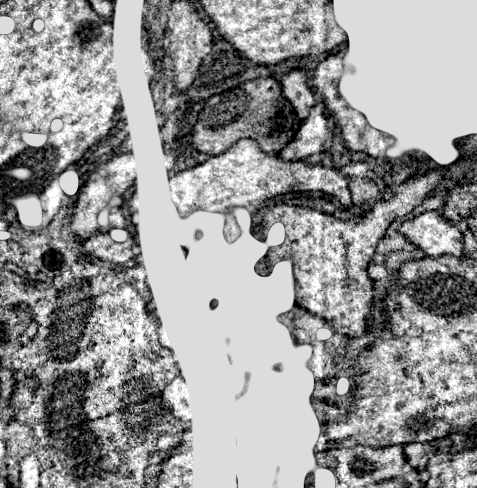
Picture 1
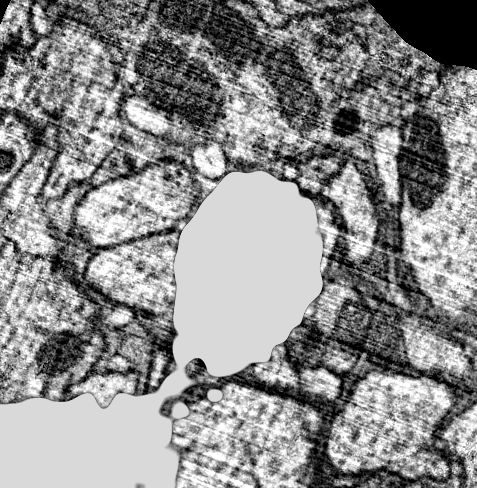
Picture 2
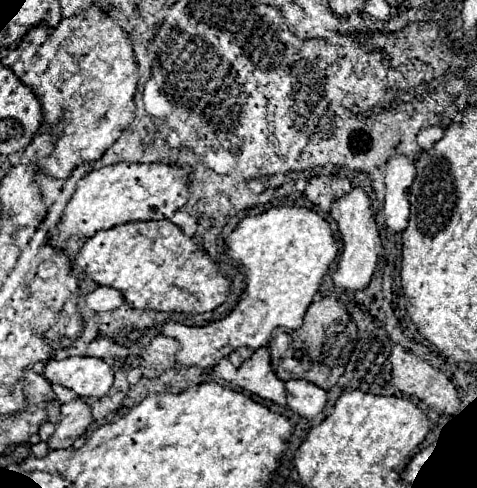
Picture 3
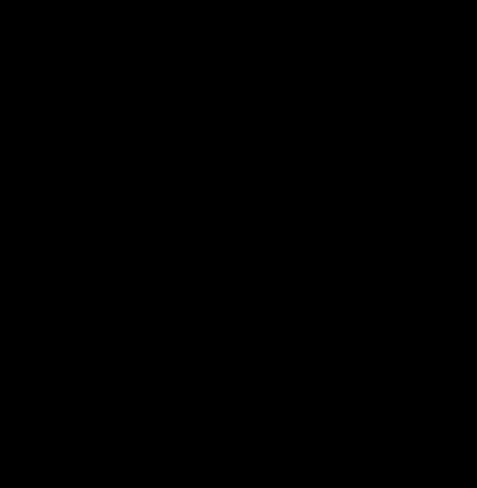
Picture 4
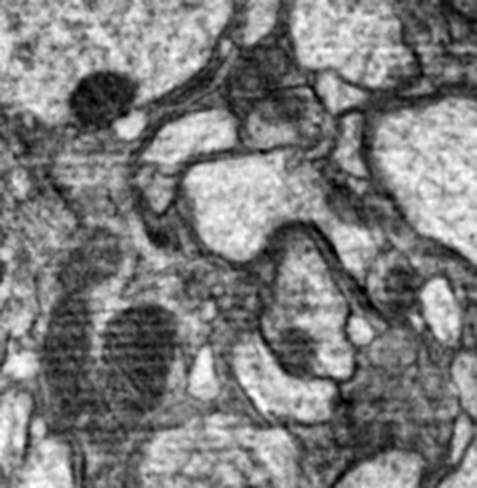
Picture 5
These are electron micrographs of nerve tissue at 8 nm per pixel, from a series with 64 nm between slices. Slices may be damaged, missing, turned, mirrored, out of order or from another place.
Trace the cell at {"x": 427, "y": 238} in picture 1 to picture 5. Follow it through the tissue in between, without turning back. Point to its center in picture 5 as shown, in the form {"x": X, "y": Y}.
{"x": 440, "y": 307}

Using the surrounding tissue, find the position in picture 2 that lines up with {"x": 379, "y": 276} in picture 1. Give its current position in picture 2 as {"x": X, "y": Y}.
{"x": 123, "y": 314}

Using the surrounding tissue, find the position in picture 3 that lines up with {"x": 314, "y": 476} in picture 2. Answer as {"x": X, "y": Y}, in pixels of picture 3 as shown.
{"x": 283, "y": 484}

